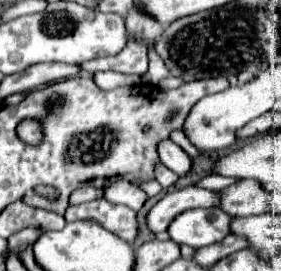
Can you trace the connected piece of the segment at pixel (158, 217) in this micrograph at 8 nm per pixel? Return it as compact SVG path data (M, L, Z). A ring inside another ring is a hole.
M188 186L182 190L174 190L166 194L150 212L148 212L148 228L158 234L164 232L172 218L178 214L192 210L192 208L218 208L218 194L216 190L206 190L200 186Z

